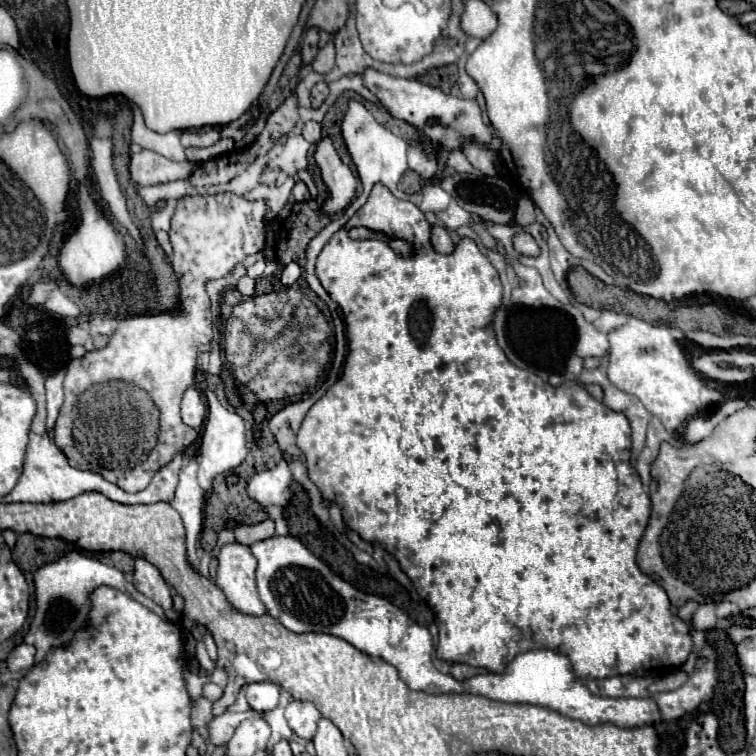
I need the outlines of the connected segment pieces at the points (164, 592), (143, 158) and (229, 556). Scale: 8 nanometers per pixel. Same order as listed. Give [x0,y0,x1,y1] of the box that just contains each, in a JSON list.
[[132,559,180,621],[130,149,196,185],[216,543,266,615]]

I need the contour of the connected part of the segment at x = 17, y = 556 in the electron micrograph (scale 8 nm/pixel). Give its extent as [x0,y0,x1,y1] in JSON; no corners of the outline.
[12,533,70,589]

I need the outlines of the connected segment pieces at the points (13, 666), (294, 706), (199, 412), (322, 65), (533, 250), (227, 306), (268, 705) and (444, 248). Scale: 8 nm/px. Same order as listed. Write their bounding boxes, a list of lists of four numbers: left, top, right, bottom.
[[6,643,36,671],[286,701,320,739],[182,389,206,431],[312,43,334,73],[514,233,540,257],[220,289,240,315],[246,681,280,713],[432,227,454,255]]

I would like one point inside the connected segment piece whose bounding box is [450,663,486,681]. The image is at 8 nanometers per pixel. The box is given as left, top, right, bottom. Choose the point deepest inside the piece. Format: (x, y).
(462, 671)

